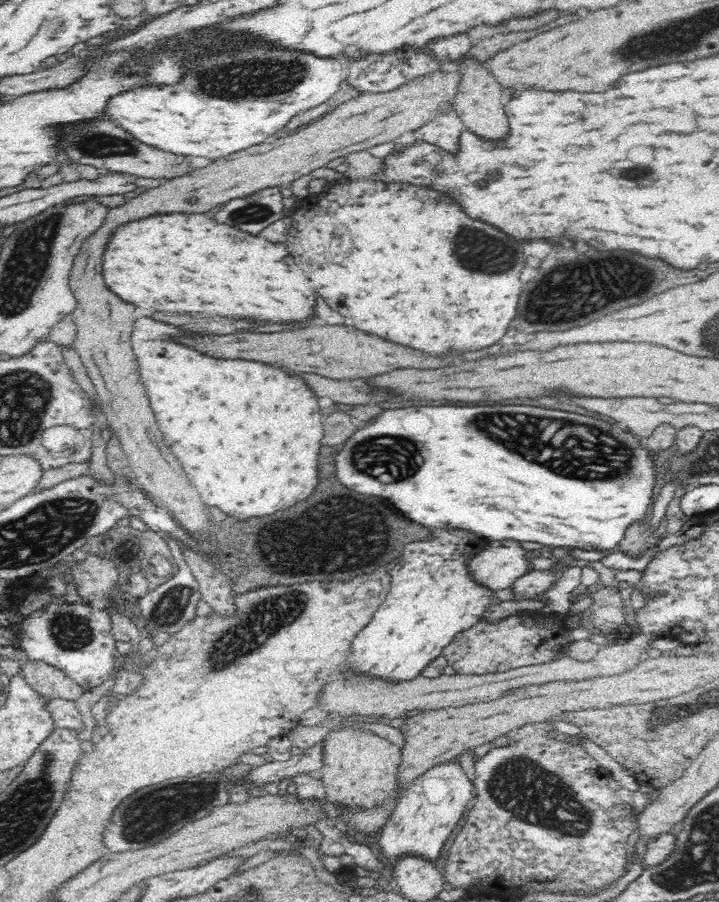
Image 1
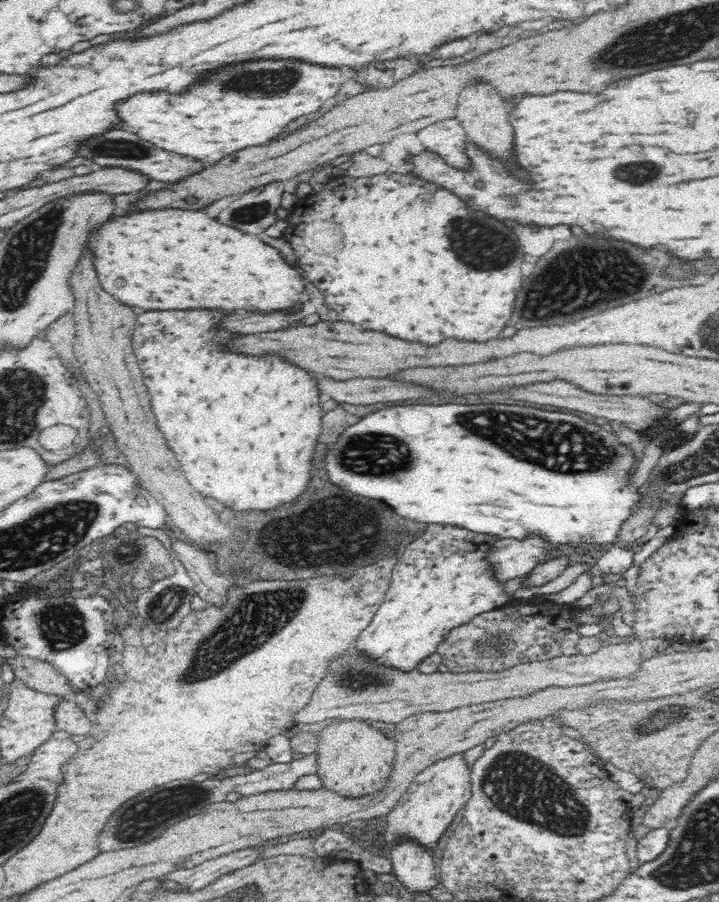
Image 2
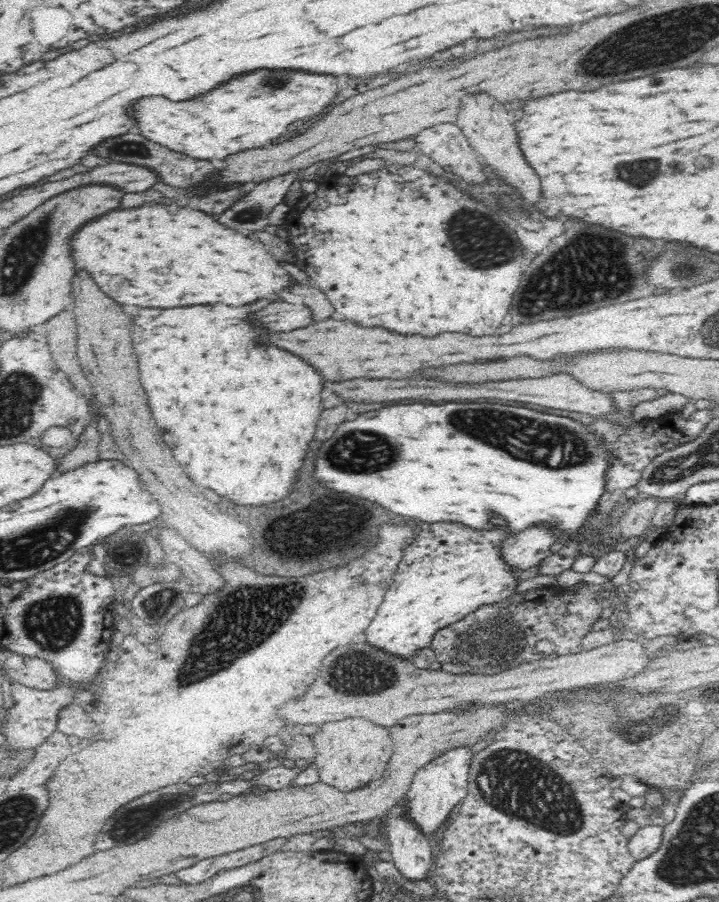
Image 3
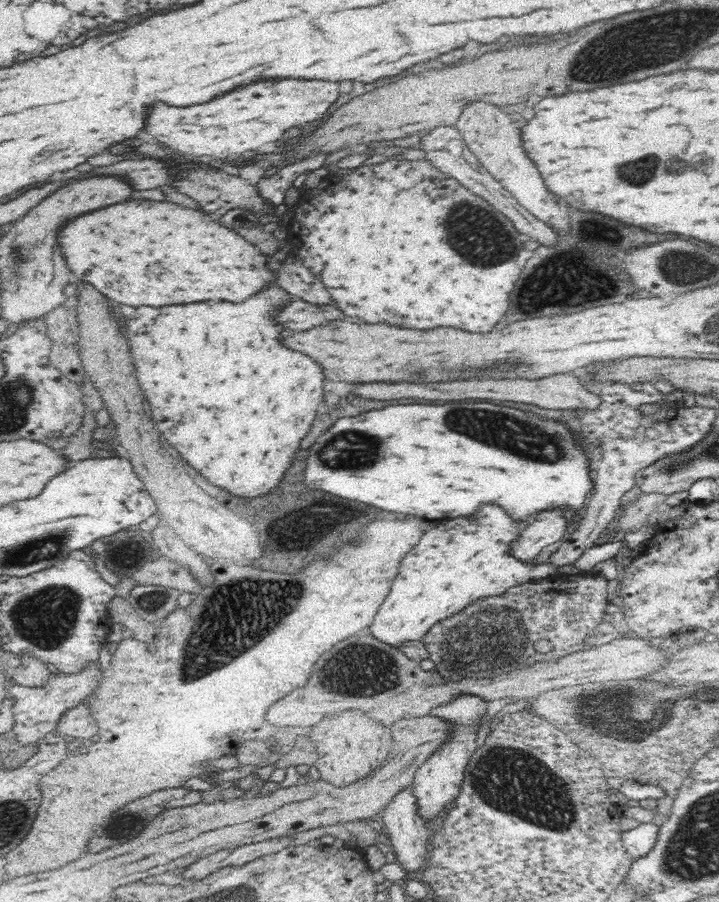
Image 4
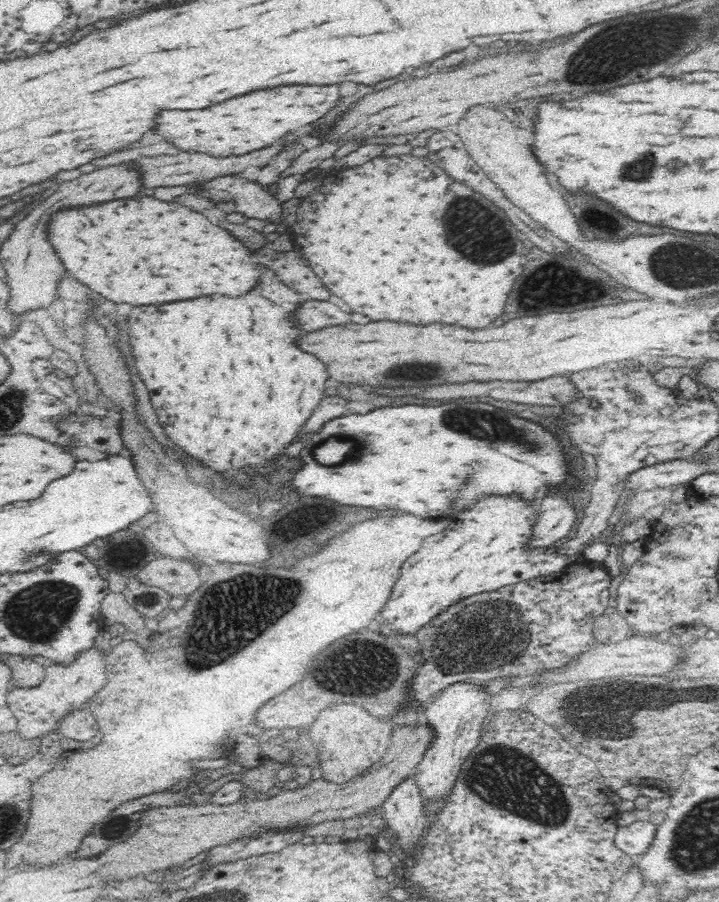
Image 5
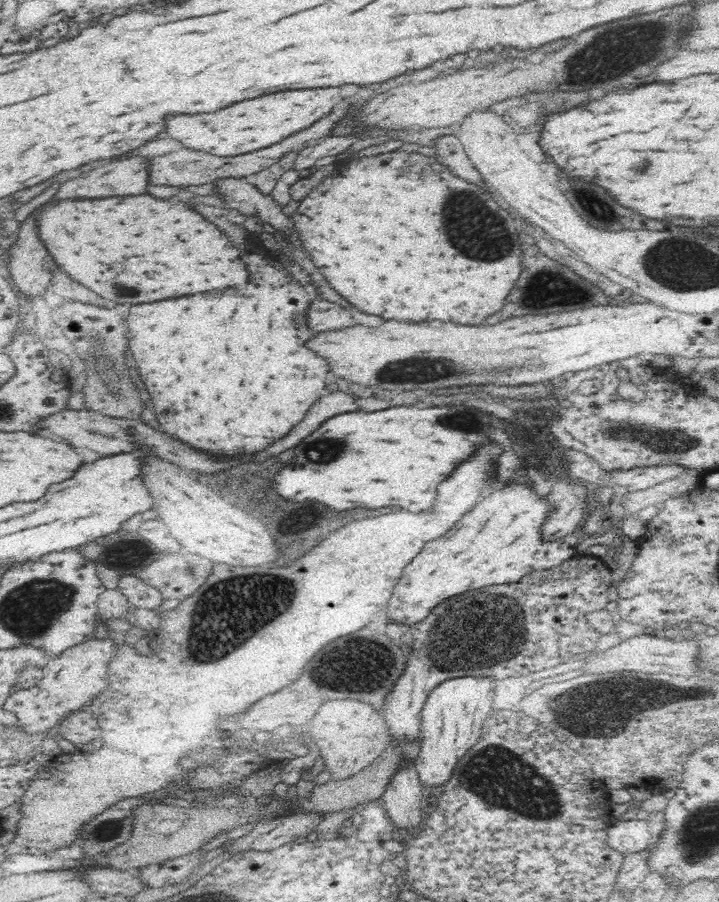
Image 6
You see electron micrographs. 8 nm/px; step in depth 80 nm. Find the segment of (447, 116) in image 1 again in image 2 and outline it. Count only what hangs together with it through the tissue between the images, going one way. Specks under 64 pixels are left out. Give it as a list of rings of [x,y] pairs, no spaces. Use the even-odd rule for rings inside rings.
[[[444,119],[419,130],[417,137],[426,150],[444,160],[446,165],[458,170],[470,170],[472,162],[466,156],[468,140],[458,119]]]

